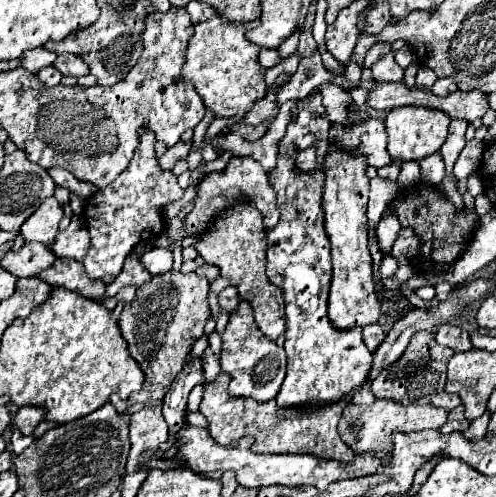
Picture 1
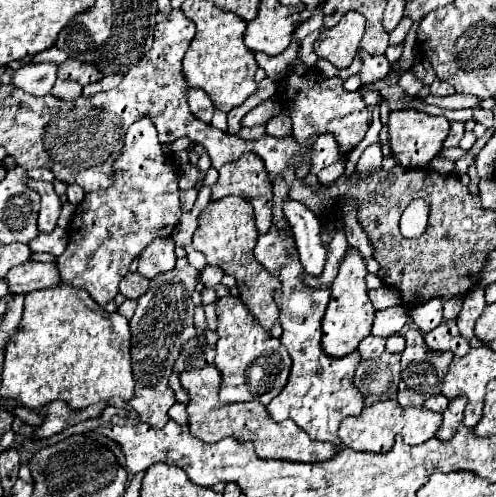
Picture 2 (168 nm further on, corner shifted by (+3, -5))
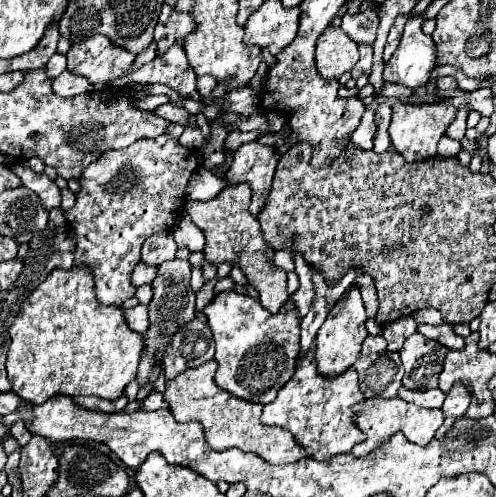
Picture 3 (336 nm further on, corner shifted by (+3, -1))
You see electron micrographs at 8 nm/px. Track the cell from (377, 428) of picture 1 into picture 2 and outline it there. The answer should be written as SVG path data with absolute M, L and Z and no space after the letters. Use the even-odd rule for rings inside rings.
M397 399L379 401L361 411L357 417L347 417L339 427L339 437L345 447L353 451L369 451L369 453L385 453L393 447L395 435L402 435L407 445L421 445L435 437L437 429L441 427L441 413L429 411L425 407L401 407Z

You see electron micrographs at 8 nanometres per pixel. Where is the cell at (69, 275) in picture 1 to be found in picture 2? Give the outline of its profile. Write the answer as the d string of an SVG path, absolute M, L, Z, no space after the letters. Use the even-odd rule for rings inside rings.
M27 261L19 267L13 267L7 275L5 281L9 285L9 291L13 291L15 295L19 293L31 293L31 291L39 291L39 289L47 289L57 285L59 279L59 271L55 263L37 263L37 261Z

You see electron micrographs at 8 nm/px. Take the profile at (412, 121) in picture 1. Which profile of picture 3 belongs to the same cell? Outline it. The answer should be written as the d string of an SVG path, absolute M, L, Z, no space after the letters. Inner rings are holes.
M395 101L393 103L393 119L389 125L389 135L395 151L403 155L405 161L425 161L437 155L437 143L445 135L447 127L453 123L457 109L445 103L431 103L431 105L409 105Z

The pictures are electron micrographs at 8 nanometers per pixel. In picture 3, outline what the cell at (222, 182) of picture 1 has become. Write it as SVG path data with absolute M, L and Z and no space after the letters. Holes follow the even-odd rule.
M257 141L243 143L237 149L237 155L225 173L225 183L227 185L239 185L247 183L253 191L253 201L251 201L251 215L257 217L261 213L261 207L265 199L269 197L271 191L271 181L275 173L277 157L271 147L259 145Z

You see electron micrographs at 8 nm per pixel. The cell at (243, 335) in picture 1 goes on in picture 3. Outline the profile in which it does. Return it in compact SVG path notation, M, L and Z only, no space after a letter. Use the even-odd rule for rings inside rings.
M235 291L219 293L205 309L207 325L215 339L215 361L219 363L215 383L227 393L253 401L271 403L277 391L291 379L295 371L295 359L299 355L299 317L293 303L281 307L277 315L271 315L261 307L259 299L241 295Z

